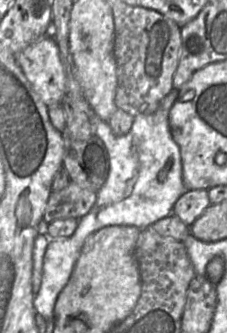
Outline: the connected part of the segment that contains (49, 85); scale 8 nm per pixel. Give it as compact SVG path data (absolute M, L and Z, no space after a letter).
M50 34L18 53L16 61L47 106L62 102L67 95L67 79L58 44Z

